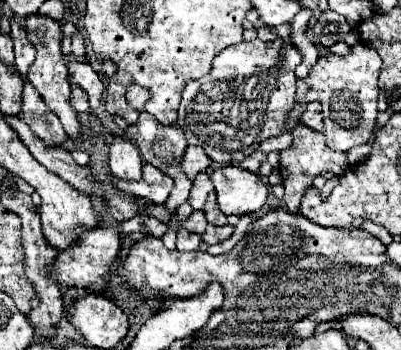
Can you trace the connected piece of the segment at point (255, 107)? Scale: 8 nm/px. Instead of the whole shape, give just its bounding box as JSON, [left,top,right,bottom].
[176,39,302,165]

